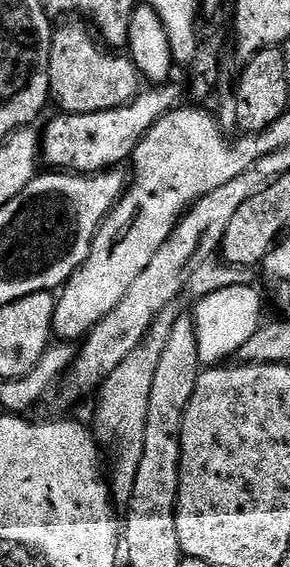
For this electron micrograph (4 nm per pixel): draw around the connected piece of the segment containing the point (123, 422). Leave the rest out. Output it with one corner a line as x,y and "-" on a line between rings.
213,255
202,263
198,263
198,267
190,275
183,291
174,299
170,299
170,303
165,304
154,317
154,321
140,345
120,363
113,373
110,373
99,387
98,396
100,395
100,397
94,415
94,423
92,422
92,430
99,442
103,444
115,442
118,449
114,467
110,469
110,492
113,502
117,506
126,507
133,497
134,480
142,461
151,384
154,383
154,374
158,369
163,349
170,341
170,331
174,331
174,323
178,323
180,317
185,316
208,294
237,285
236,273
238,273
238,267
225,261
220,255

